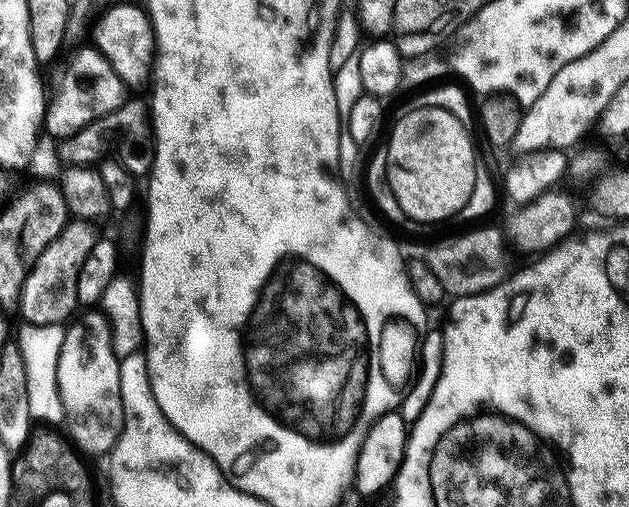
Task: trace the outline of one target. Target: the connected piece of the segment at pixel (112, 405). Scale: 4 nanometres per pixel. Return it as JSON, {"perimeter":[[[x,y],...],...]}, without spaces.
{"perimeter":[[[100,311],[85,313],[88,314],[85,317],[77,316],[64,330],[57,365],[58,395],[64,408],[66,426],[68,425],[66,433],[71,444],[84,455],[108,455],[124,426],[122,387],[118,383],[120,359],[111,346],[111,327],[104,314]]]}

